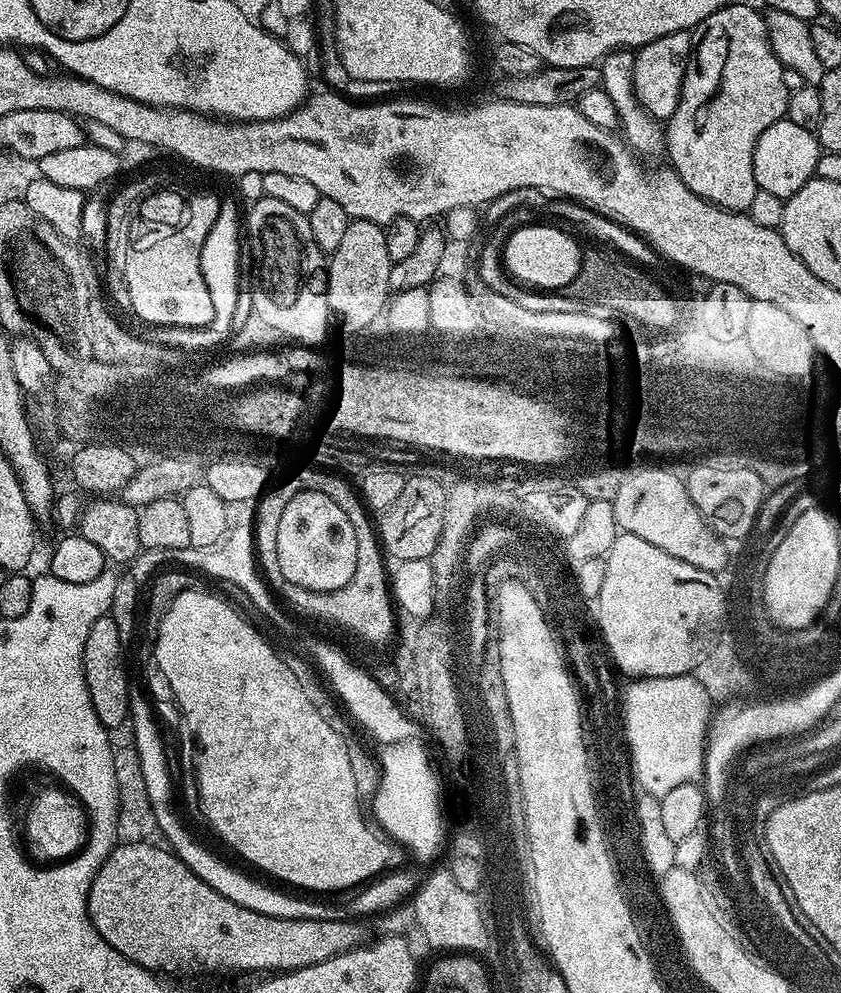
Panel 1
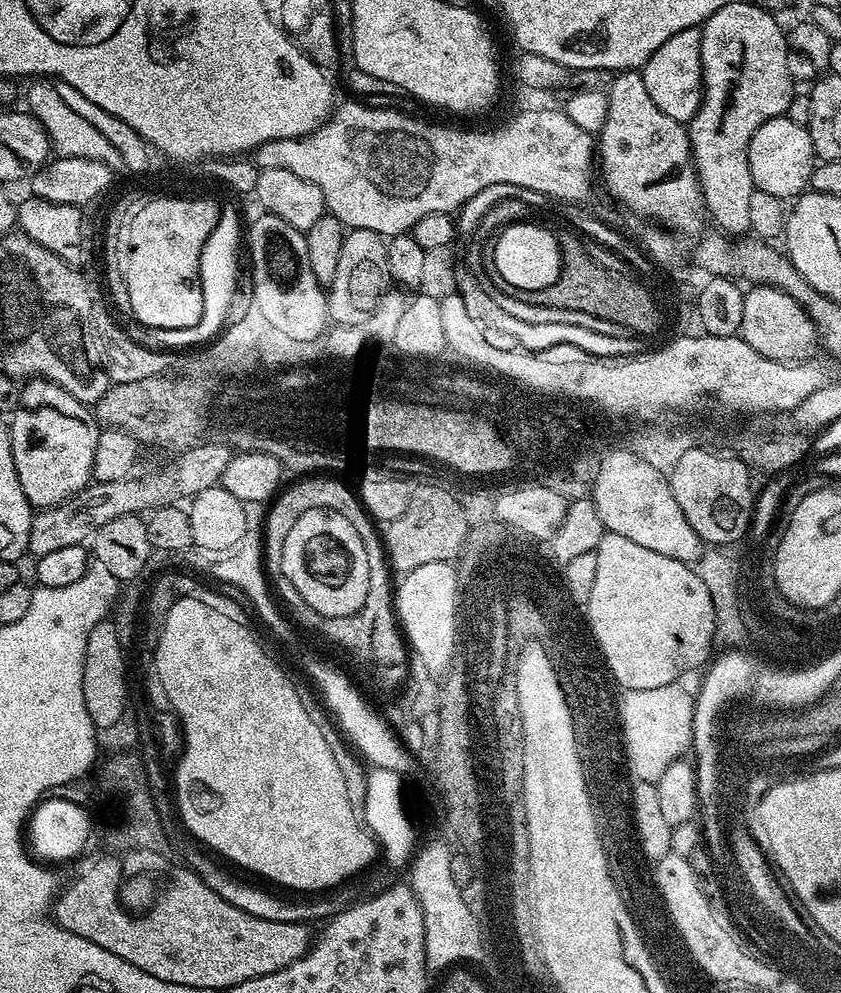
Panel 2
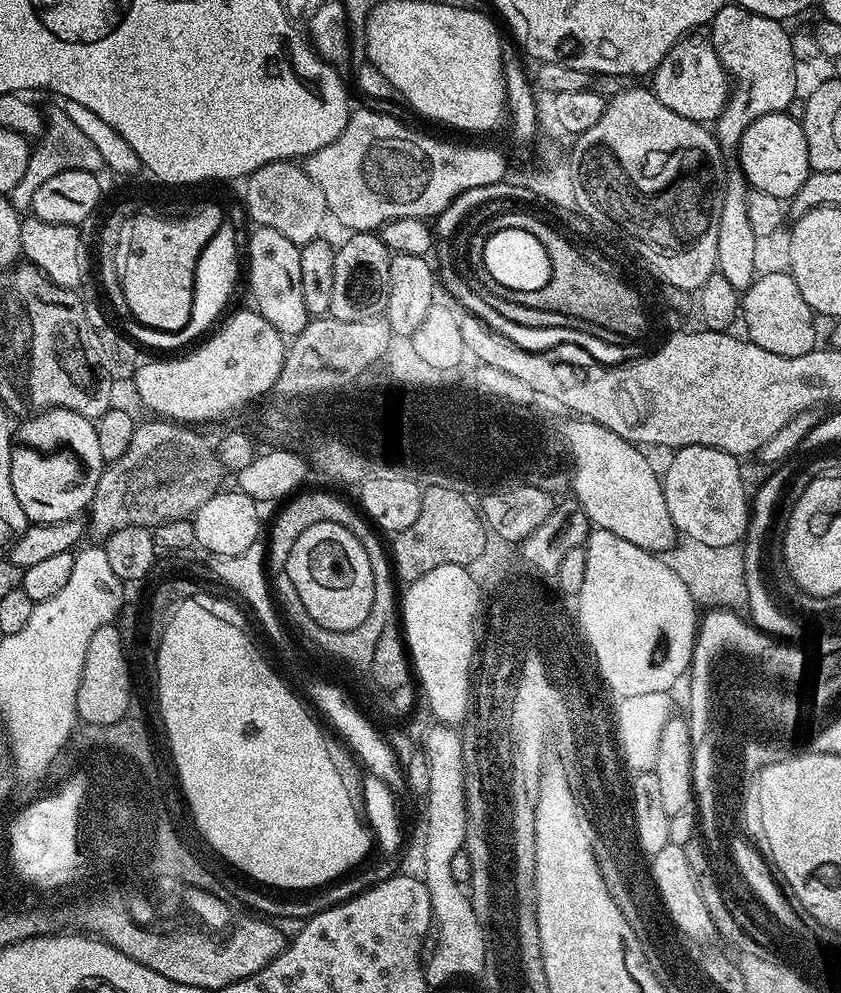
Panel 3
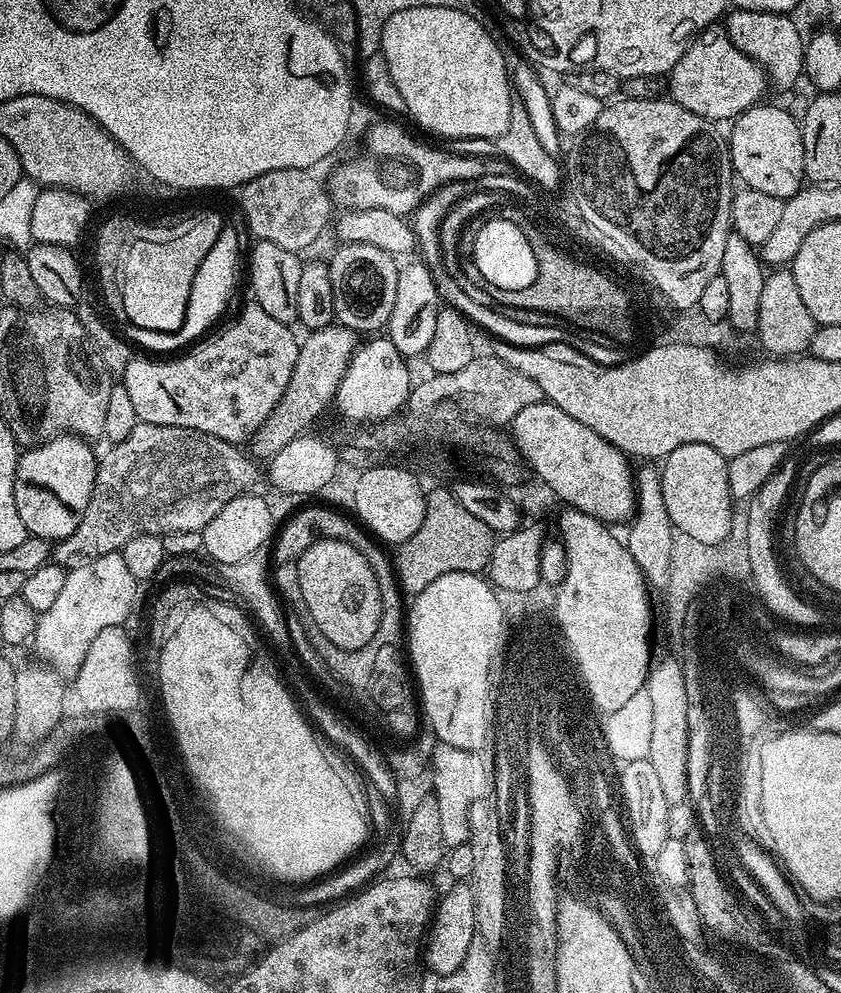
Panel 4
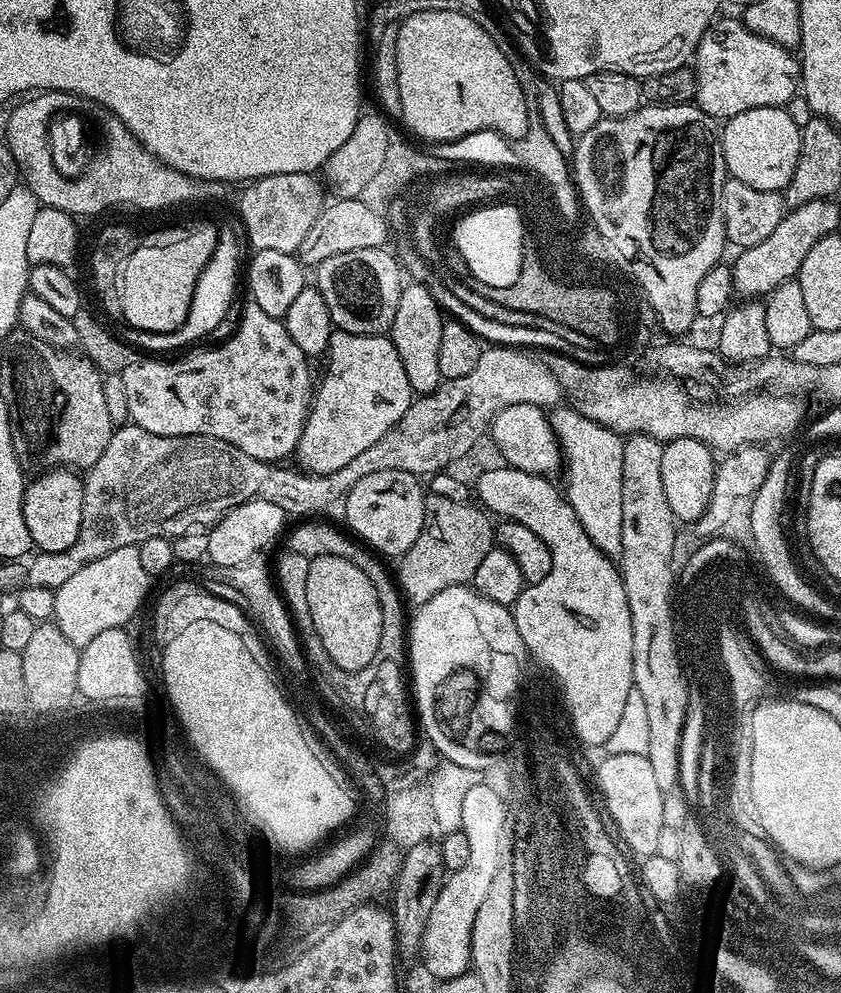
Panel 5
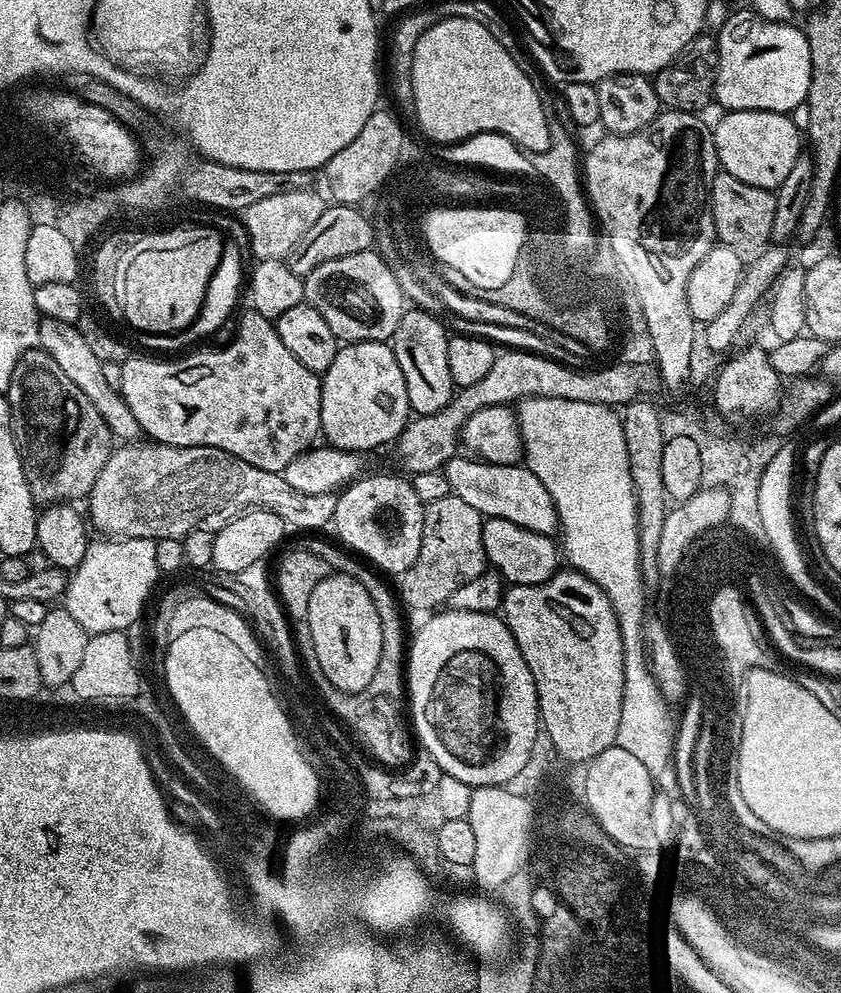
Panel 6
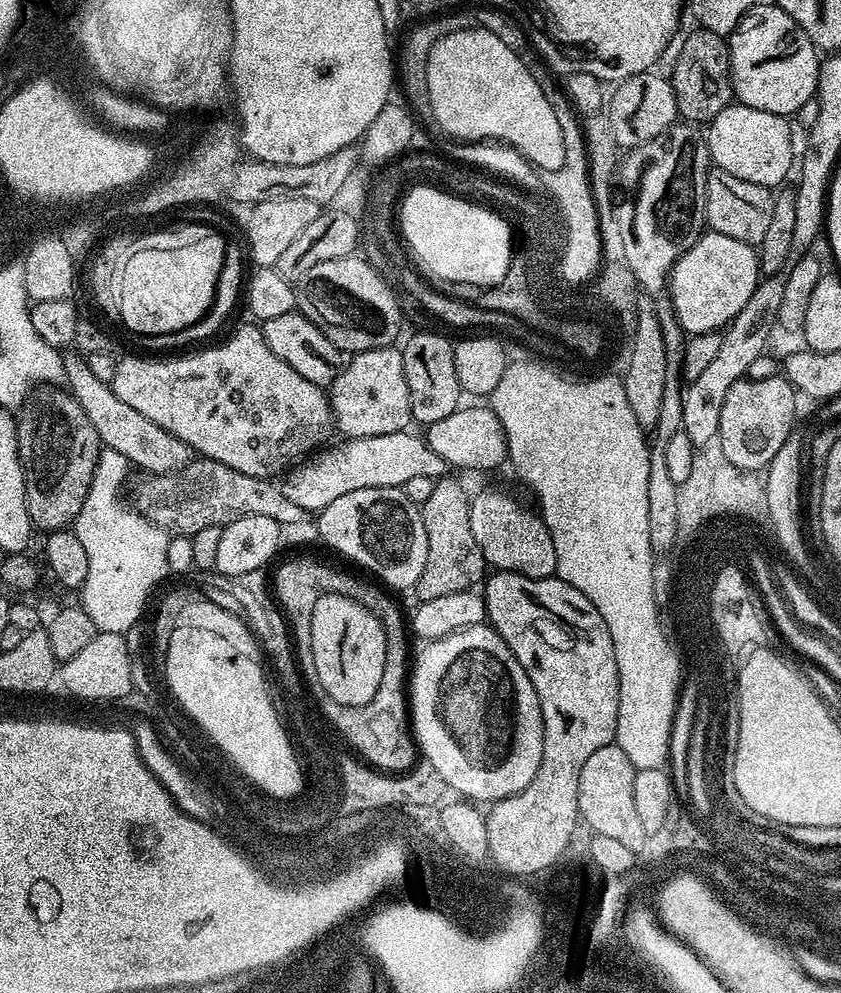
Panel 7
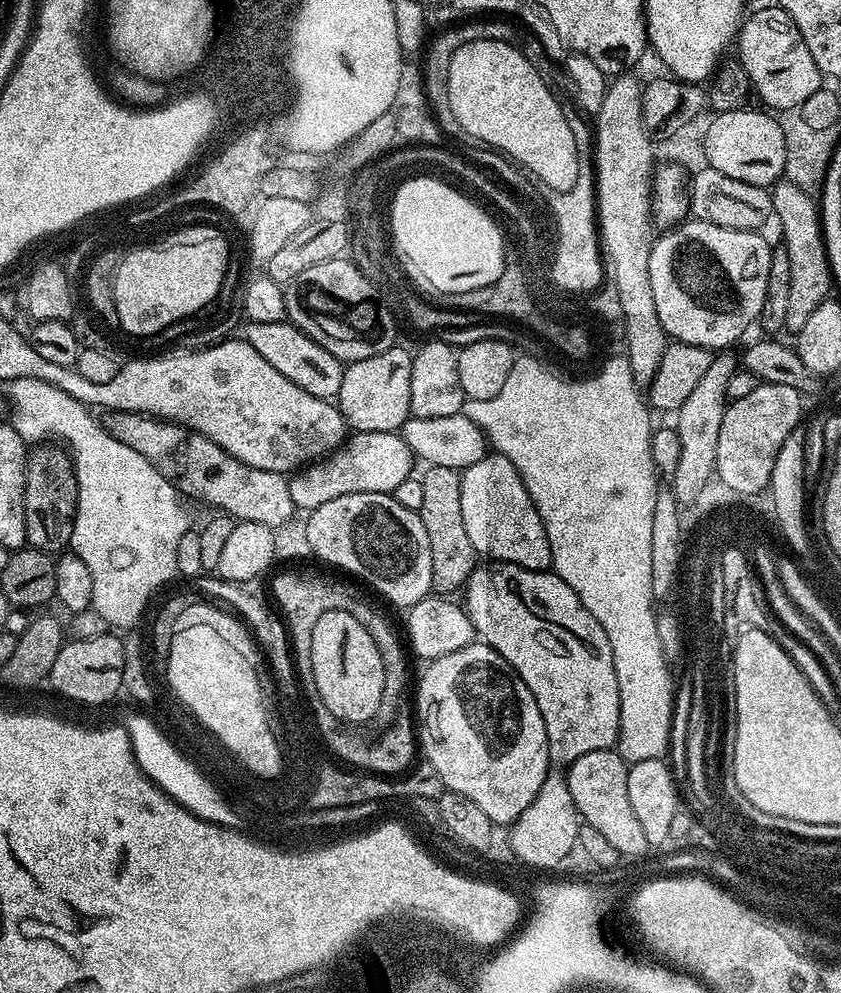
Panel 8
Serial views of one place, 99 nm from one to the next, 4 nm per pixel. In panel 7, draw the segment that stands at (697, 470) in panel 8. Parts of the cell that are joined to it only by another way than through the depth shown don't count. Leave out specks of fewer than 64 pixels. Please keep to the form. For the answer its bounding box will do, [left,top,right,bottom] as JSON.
[682,278,786,446]

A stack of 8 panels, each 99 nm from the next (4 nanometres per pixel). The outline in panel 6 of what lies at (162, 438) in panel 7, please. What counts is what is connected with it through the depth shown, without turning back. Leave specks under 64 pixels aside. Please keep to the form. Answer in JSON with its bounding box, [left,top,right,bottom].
[38,316,142,442]

